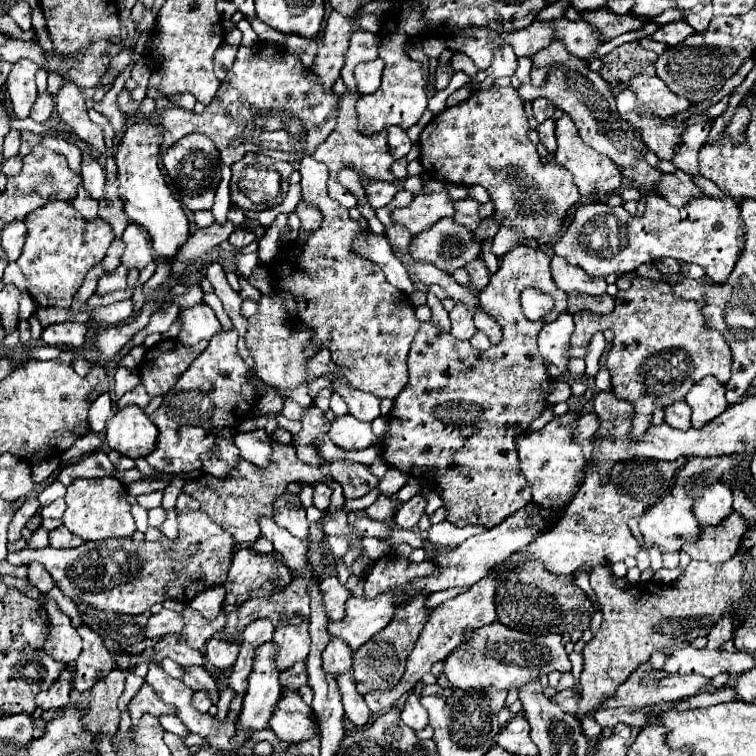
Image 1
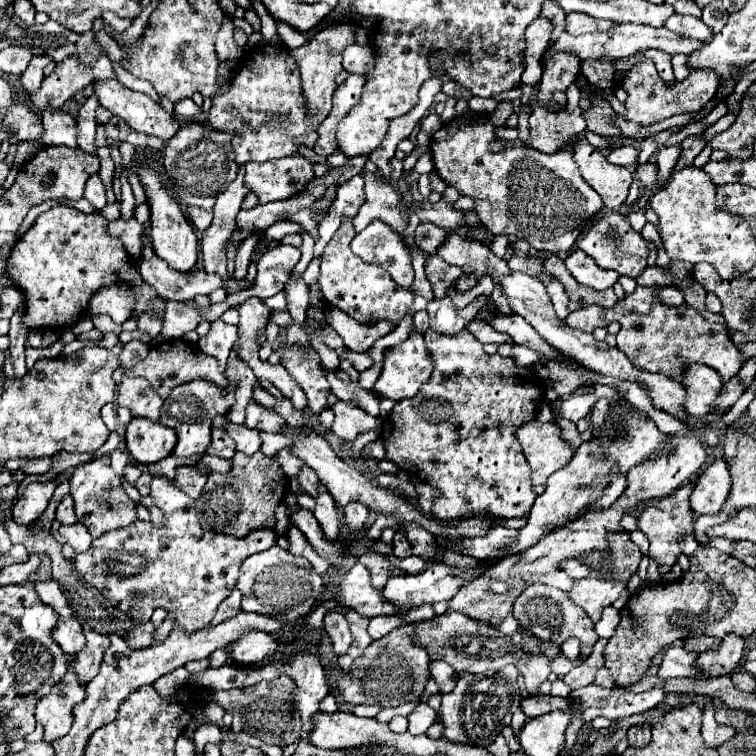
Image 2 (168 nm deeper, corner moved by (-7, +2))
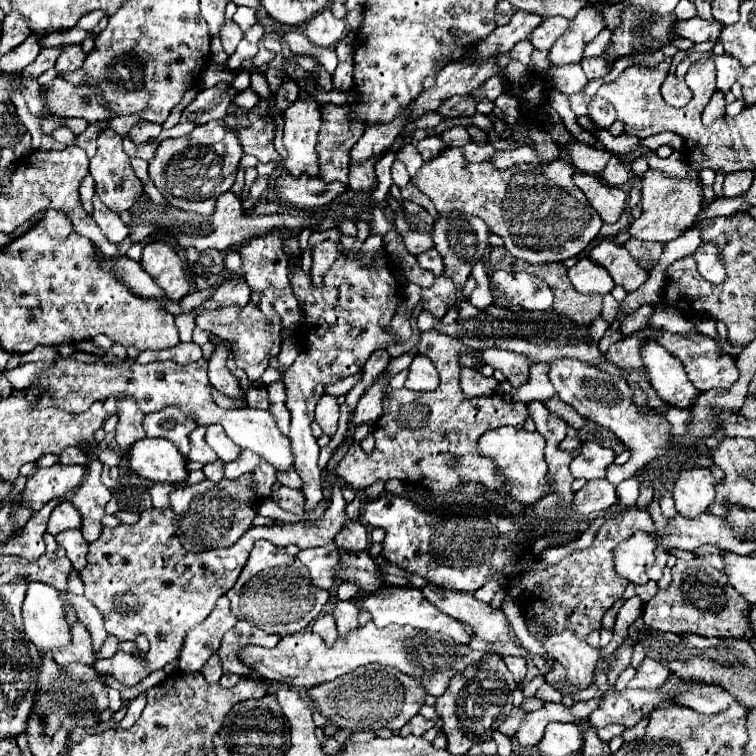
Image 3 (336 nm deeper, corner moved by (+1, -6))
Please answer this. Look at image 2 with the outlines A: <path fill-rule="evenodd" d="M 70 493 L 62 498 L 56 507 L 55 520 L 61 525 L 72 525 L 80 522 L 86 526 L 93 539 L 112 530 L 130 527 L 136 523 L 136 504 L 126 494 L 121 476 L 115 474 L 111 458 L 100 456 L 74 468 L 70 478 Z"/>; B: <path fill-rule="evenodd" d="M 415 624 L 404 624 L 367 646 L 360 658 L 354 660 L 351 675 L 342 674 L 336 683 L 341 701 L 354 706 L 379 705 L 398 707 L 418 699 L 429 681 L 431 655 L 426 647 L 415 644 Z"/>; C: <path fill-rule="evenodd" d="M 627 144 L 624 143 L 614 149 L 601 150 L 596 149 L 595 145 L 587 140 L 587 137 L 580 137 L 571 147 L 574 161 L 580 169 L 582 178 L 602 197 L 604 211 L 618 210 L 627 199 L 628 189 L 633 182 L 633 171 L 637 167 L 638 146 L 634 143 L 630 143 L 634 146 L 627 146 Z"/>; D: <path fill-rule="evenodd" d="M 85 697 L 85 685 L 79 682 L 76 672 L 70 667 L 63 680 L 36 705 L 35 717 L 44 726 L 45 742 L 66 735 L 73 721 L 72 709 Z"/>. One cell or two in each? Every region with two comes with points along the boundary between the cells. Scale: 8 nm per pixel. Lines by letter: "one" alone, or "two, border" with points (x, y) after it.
A: two, border (70, 493), (74, 502), (74, 514), (78, 521)
B: one
C: two, border (606, 150), (605, 156), (612, 163), (627, 166), (632, 171)
D: one

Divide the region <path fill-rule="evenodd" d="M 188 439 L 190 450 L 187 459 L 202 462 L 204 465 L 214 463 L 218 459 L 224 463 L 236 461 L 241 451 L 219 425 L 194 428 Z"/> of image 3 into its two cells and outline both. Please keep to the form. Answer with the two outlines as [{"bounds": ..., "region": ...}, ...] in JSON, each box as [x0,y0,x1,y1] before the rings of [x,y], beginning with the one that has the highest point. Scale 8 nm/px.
[{"bounds":[205,425,241,463],"region":[[[210,425],[206,427],[205,442],[224,463],[236,461],[239,457],[241,449],[226,434],[222,426]]]},{"bounds":[187,426,218,465],"region":[[[201,426],[194,428],[188,436],[190,442],[190,450],[187,459],[202,462],[204,465],[216,462],[218,456],[215,455],[214,450],[205,442],[206,427]]]}]

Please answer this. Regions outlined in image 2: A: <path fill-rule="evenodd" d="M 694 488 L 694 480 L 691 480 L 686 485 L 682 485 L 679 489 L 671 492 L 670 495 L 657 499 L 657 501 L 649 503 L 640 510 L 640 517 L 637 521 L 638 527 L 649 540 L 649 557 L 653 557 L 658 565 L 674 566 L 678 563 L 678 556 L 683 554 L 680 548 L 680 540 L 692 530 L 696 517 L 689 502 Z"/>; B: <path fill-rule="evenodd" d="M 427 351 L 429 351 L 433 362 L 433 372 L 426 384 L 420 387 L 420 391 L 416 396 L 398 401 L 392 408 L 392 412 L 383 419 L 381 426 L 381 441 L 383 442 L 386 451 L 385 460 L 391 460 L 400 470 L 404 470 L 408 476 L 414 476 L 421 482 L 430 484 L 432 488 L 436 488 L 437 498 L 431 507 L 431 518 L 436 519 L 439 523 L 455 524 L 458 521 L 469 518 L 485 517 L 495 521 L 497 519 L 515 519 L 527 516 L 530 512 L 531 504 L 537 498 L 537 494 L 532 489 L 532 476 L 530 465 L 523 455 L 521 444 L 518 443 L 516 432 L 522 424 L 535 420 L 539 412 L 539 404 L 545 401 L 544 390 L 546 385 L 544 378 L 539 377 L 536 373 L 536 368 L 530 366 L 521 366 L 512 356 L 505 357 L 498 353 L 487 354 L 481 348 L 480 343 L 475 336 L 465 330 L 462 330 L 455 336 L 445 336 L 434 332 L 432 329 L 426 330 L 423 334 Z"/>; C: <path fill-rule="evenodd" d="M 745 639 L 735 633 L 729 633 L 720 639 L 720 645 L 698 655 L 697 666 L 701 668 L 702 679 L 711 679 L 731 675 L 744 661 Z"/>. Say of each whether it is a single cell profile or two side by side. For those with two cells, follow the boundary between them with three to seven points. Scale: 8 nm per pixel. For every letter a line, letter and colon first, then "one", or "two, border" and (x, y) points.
A: one
B: one
C: one

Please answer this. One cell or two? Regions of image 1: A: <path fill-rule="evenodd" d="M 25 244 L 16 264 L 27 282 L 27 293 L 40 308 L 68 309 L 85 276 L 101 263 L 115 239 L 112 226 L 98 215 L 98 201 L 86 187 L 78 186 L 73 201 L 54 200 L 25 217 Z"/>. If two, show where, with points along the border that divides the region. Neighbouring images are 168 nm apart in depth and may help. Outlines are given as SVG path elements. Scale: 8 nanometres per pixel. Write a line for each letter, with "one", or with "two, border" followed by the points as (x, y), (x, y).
A: two, border (72, 201), (71, 204), (87, 220), (98, 215)

